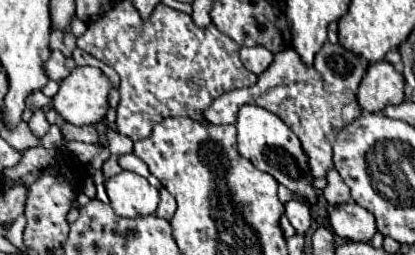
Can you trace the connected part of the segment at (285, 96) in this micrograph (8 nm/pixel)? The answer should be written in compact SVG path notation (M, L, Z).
M328 41L314 59L314 69L306 69L302 61L298 61L298 53L294 53L292 49L284 49L274 55L274 63L258 77L256 85L222 93L210 103L210 107L202 111L202 117L208 123L224 125L236 123L242 105L262 107L278 115L298 135L302 147L310 157L310 169L314 177L326 177L326 173L334 167L332 143L336 141L336 135L362 113L356 103L356 93L366 67L368 63L362 57Z

